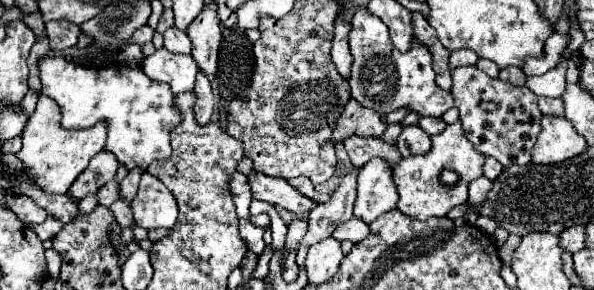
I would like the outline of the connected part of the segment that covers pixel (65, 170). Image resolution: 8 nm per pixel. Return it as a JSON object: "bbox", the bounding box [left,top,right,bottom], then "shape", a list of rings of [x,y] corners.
{"bbox":[17,95,107,193],"shape":[[[41,95],[37,109],[21,135],[23,149],[17,153],[17,157],[25,163],[25,173],[35,179],[37,185],[47,193],[67,193],[71,183],[81,175],[83,167],[87,167],[91,157],[99,153],[107,141],[107,123],[95,123],[95,127],[83,131],[67,131],[59,119],[61,113],[57,103]]]}

